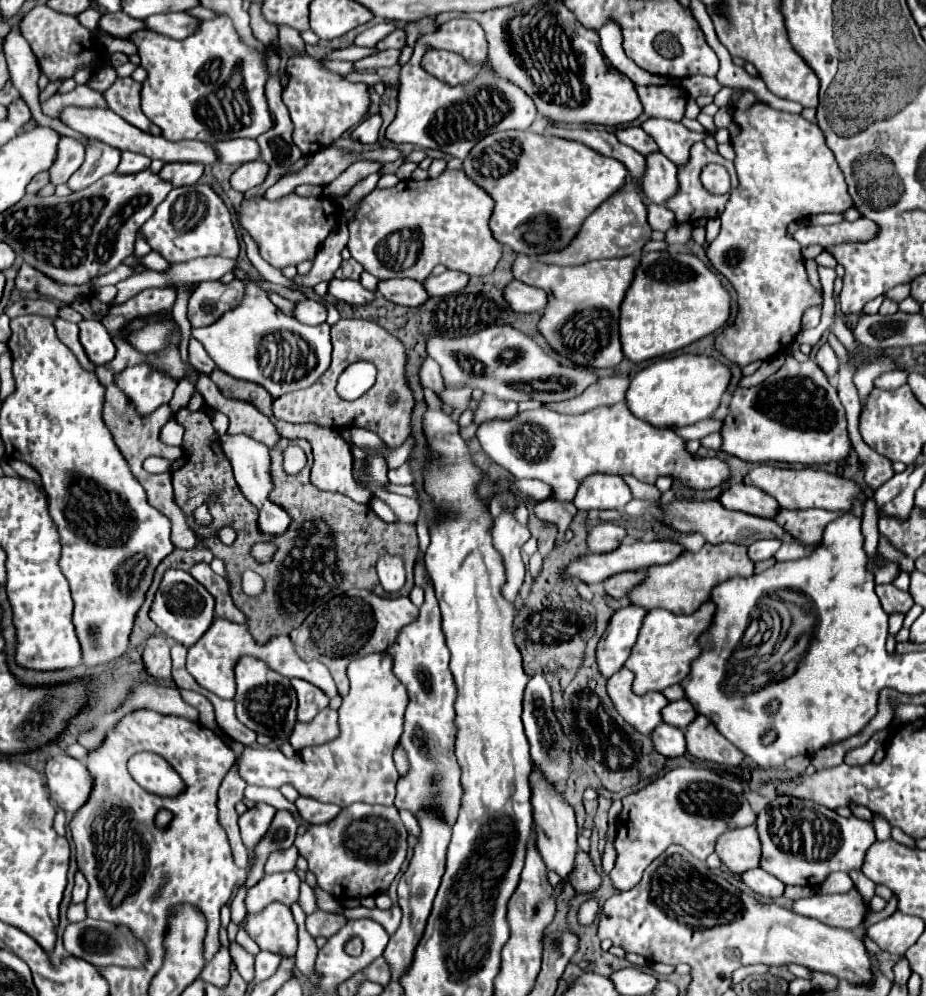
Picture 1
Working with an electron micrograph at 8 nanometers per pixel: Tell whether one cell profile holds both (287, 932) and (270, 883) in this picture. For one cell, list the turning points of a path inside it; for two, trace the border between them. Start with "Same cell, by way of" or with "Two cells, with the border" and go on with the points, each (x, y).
Two cells, with the border (247, 913), (261, 912), (263, 908), (266, 908), (269, 904), (272, 904), (273, 902), (282, 902), (283, 904), (286, 904), (288, 907), (290, 907)

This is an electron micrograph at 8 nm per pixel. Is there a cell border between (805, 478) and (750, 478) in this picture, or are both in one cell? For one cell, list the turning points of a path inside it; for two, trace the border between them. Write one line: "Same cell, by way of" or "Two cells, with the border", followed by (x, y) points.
Same cell, by way of (789, 479), (774, 481)

